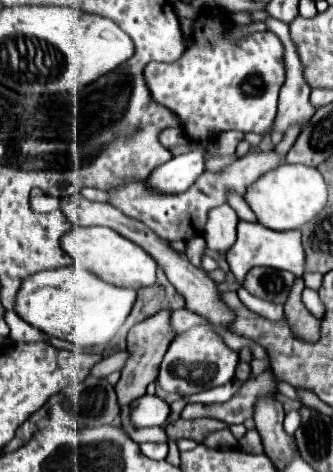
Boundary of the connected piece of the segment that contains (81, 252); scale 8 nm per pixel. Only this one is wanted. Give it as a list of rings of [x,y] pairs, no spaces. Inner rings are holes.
[[[73,226],[63,236],[61,246],[73,258],[75,264],[81,264],[83,268],[87,268],[93,274],[97,274],[99,278],[103,278],[105,282],[111,282],[111,284],[123,286],[123,288],[135,288],[135,290],[155,284],[157,262],[141,246],[123,238],[121,234],[117,234],[115,230],[111,230],[107,226]]]

